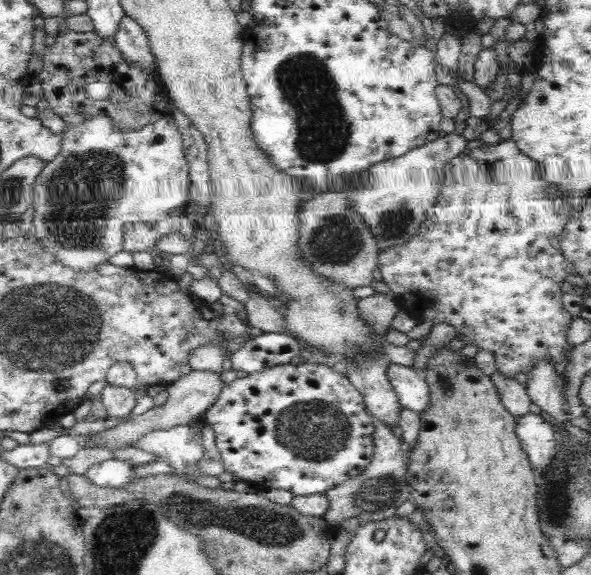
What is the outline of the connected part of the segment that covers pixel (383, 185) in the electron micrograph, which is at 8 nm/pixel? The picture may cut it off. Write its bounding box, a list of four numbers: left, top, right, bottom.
[350,130,468,251]

